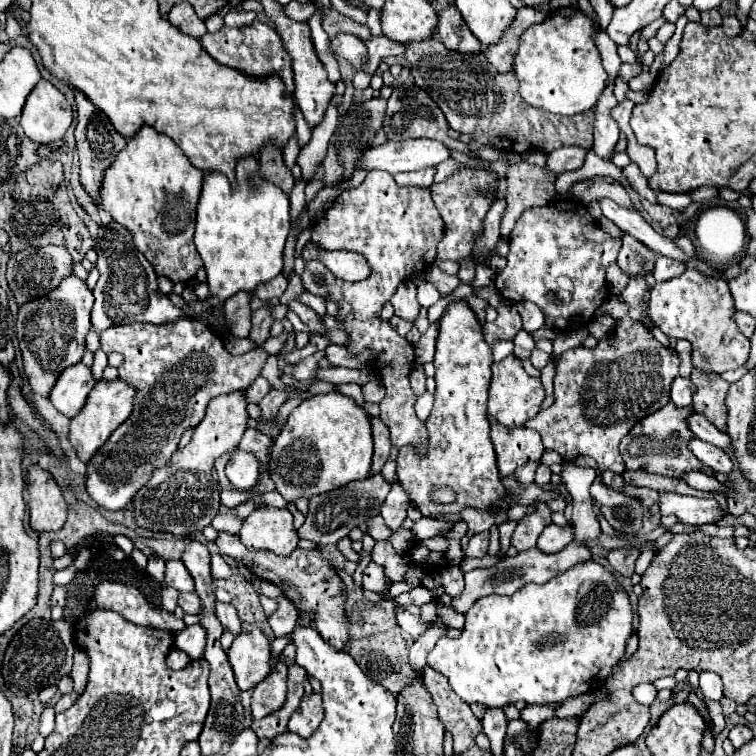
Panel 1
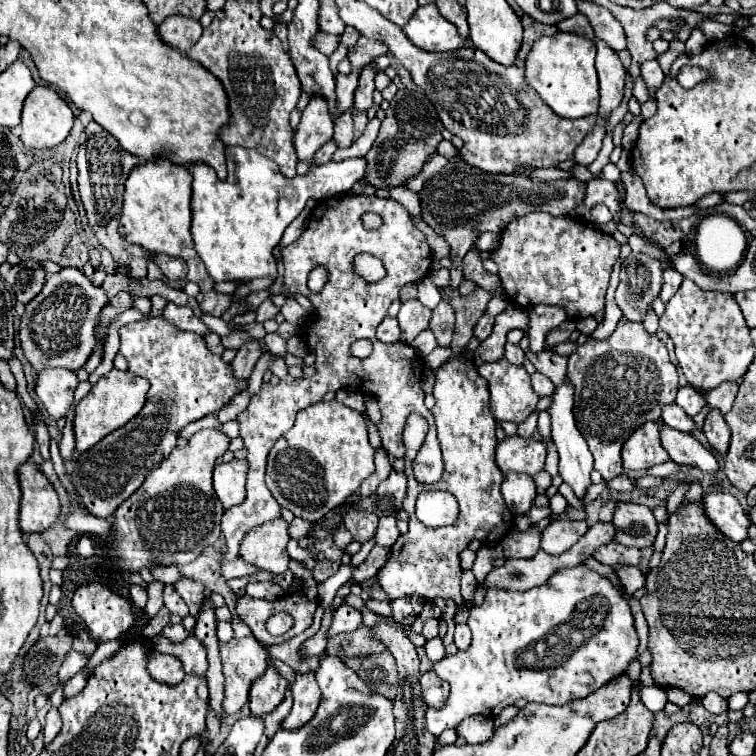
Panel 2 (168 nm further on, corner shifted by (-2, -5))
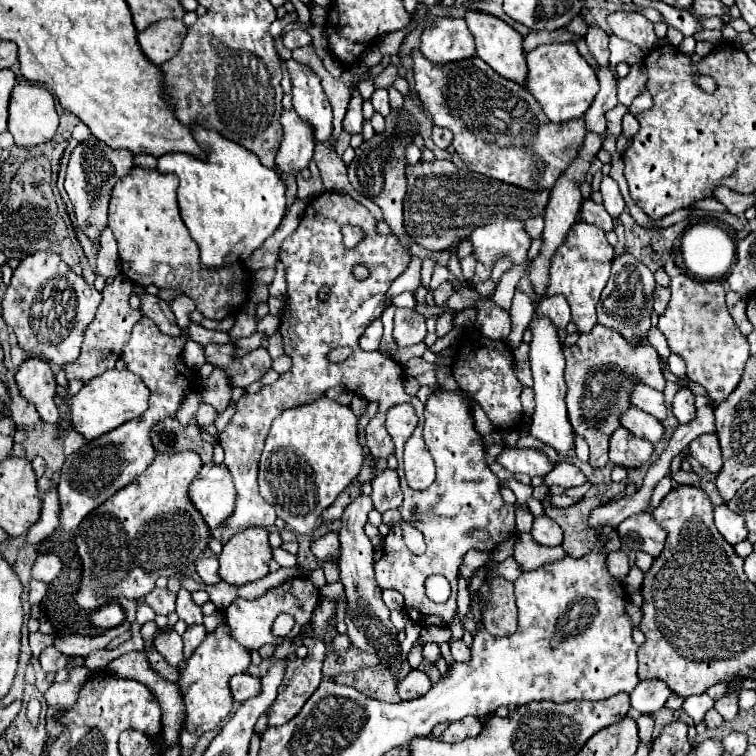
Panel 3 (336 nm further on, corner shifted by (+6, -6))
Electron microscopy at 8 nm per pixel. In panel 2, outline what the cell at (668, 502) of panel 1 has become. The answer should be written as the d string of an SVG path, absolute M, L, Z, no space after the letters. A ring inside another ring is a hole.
M728 491L706 493L702 505L704 505L704 515L708 517L708 521L712 521L712 525L716 525L716 529L720 529L720 533L724 533L736 543L748 537L746 529L750 521L734 495L730 495Z

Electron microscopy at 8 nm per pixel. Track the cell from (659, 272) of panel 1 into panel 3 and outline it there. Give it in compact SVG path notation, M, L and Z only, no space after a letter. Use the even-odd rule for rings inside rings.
M656 288L654 290L654 312L660 316L664 314L666 306L668 306L668 298L670 298L670 290L668 288Z

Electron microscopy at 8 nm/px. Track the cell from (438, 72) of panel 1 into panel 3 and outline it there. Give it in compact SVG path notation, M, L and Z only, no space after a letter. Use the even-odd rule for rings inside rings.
M418 50L412 54L412 58L416 78L414 90L418 92L422 106L432 114L436 126L448 128L454 134L452 146L470 170L488 178L496 178L500 182L516 184L524 190L550 190L558 176L576 158L586 134L582 118L564 124L548 122L548 118L544 118L544 112L540 110L540 104L536 102L536 98L532 98L532 94L528 94L524 86L502 78L480 58L468 58L452 64L434 64Z

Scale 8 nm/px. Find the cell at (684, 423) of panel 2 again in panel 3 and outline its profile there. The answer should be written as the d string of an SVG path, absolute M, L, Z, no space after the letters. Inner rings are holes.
M636 384L628 398L634 406L652 414L654 418L658 418L658 420L666 418L666 406L664 406L664 394L662 392L652 390L650 386L644 386L644 384Z

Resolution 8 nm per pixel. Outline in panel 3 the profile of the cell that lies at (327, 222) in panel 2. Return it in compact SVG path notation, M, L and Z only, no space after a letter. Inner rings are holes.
M322 192L318 198L312 198L306 206L306 212L298 224L298 228L282 242L280 246L280 260L286 268L286 290L288 290L288 298L286 298L286 306L284 306L284 314L282 314L282 324L280 324L280 334L284 340L284 354L292 358L292 366L288 372L280 374L280 378L270 384L270 386L262 386L256 394L244 394L238 402L236 402L236 412L230 420L230 424L226 426L226 430L220 434L218 444L224 450L224 464L228 466L232 480L236 484L238 490L238 500L236 500L236 510L234 514L226 520L226 528L246 528L246 526L262 526L262 528L272 528L274 520L276 520L276 512L272 510L272 506L268 506L268 502L264 502L264 498L260 498L258 492L258 460L264 448L264 440L268 436L270 424L276 418L276 412L288 410L288 408L296 408L300 404L310 404L318 398L322 398L322 394L334 386L344 386L348 390L352 390L354 394L366 398L368 402L378 402L378 412L366 426L366 442L368 448L372 452L374 458L388 458L390 454L394 454L394 442L392 438L388 438L388 432L384 428L384 420L386 420L386 410L396 406L396 404L412 404L416 408L416 414L420 418L414 434L408 438L406 442L403 465L405 477L408 480L408 486L414 490L424 490L434 482L434 462L432 456L422 440L422 426L424 426L424 404L418 398L412 398L406 394L404 390L404 372L402 366L396 364L392 358L386 358L380 352L364 352L358 346L358 338L362 336L362 332L368 328L370 322L374 322L376 318L382 316L384 308L386 308L386 292L390 288L390 284L406 270L410 254L398 244L398 240L388 234L388 236L380 236L376 234L376 220L374 216L368 212L368 208L364 208L360 202L356 202L354 198L350 198L344 192ZM352 224L352 226L360 226L366 236L364 240L354 248L348 250L342 244L342 232L340 228ZM354 264L366 264L370 268L370 276L366 280L358 280L352 276L352 266ZM322 286L330 286L330 294L328 300L320 302L318 300L318 290ZM338 346L350 346L352 354L350 358L346 358L344 362L330 362L328 354L332 348Z

